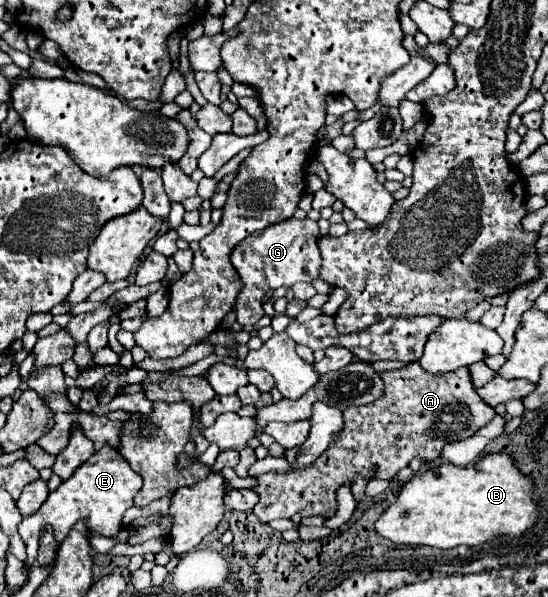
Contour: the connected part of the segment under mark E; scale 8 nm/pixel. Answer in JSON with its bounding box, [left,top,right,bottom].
[18,445,140,565]

